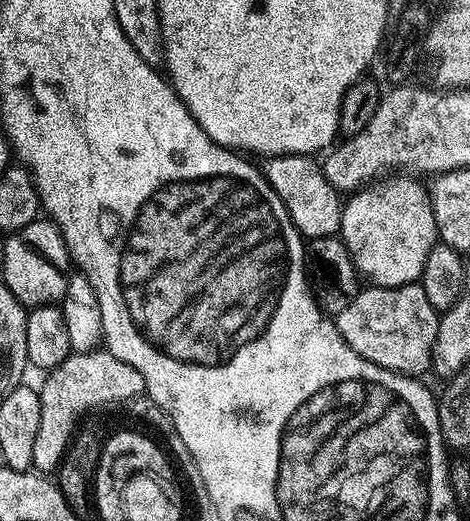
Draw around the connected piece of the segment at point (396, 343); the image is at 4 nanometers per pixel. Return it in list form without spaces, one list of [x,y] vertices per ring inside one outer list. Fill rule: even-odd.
[[[415,282],[395,288],[366,286],[339,310],[336,323],[344,342],[356,354],[376,362],[376,366],[384,366],[384,370],[418,378],[421,372],[429,373],[434,363],[439,317],[439,309],[428,302],[421,283]]]

